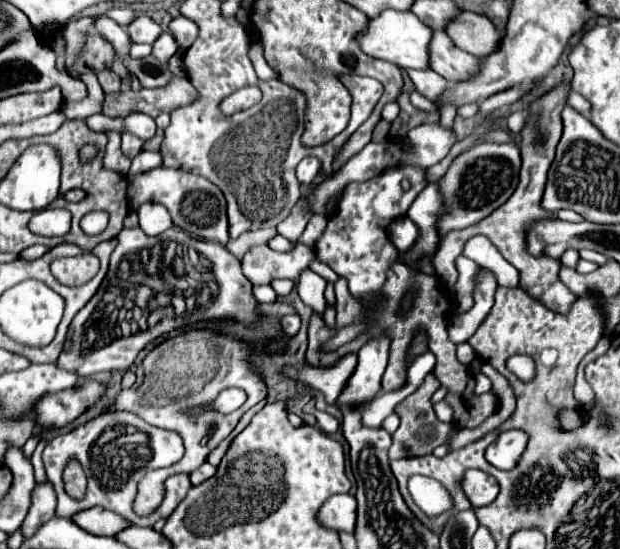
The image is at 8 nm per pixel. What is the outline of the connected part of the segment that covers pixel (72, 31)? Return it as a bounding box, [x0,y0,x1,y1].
[62,18,92,66]

